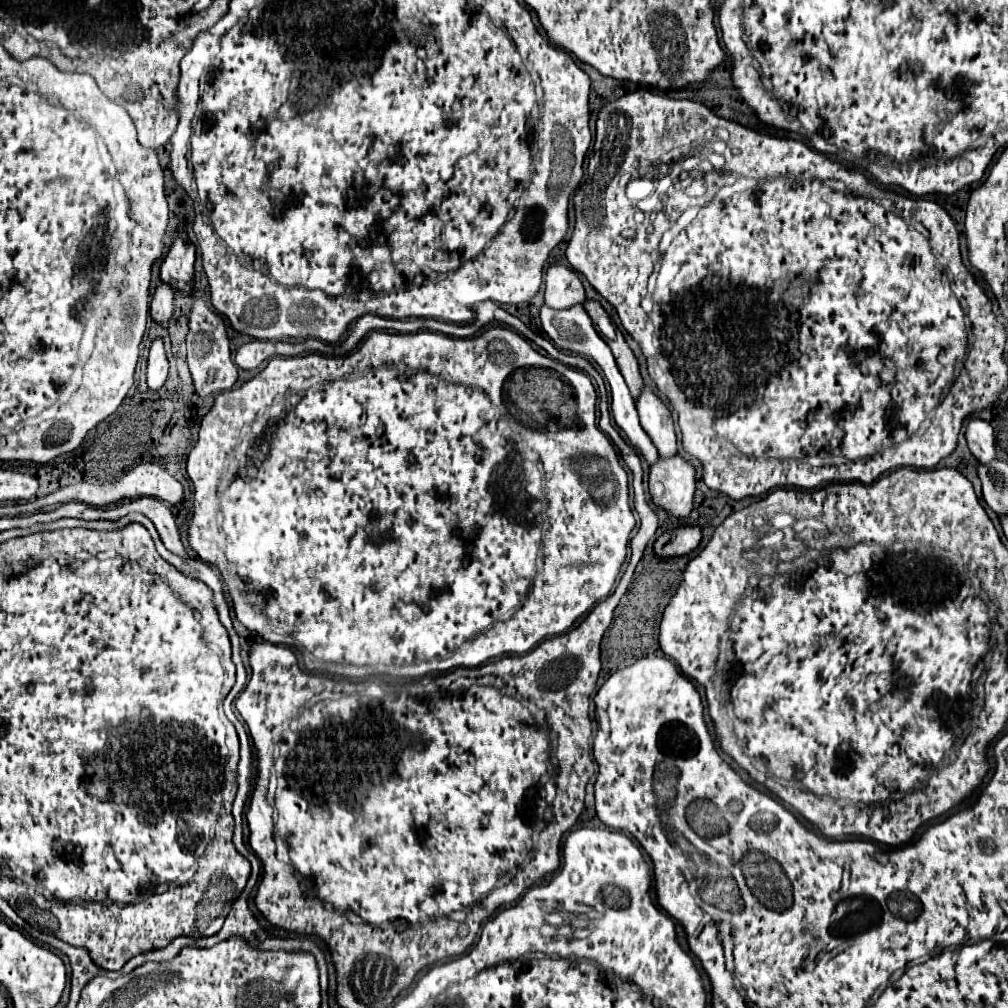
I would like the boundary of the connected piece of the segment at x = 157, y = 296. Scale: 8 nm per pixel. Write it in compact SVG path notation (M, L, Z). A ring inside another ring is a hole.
M160 283L150 303L150 317L160 325L168 325L172 315L174 315L174 291Z

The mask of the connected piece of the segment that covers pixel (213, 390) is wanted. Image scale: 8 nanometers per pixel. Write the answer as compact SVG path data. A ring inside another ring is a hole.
M196 299L190 313L190 331L186 337L188 345L188 367L192 373L194 389L200 397L218 395L220 391L232 389L232 385L238 381L238 367L230 357L230 343L226 335L224 321L206 307L202 299Z

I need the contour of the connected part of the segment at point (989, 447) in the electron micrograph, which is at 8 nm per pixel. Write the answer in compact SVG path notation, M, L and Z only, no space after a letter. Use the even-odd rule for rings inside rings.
M972 419L966 429L966 441L972 451L972 455L978 459L978 463L986 465L996 459L996 449L994 449L994 431L990 423L982 419Z

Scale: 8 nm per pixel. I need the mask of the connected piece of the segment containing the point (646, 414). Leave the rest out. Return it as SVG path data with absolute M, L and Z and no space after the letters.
M644 387L636 407L640 413L640 423L644 431L650 435L652 443L656 445L660 459L676 455L674 421L668 407L660 401L660 397L650 387Z

